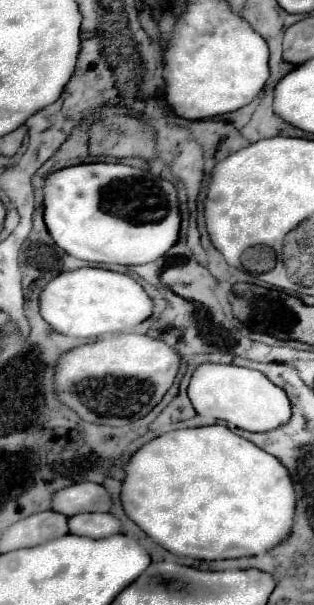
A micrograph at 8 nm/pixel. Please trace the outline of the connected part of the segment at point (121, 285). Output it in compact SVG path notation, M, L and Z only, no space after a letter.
M79 268L61 272L41 292L39 298L43 320L59 334L73 338L99 338L115 332L125 332L147 320L153 314L153 300L127 274L103 268Z

